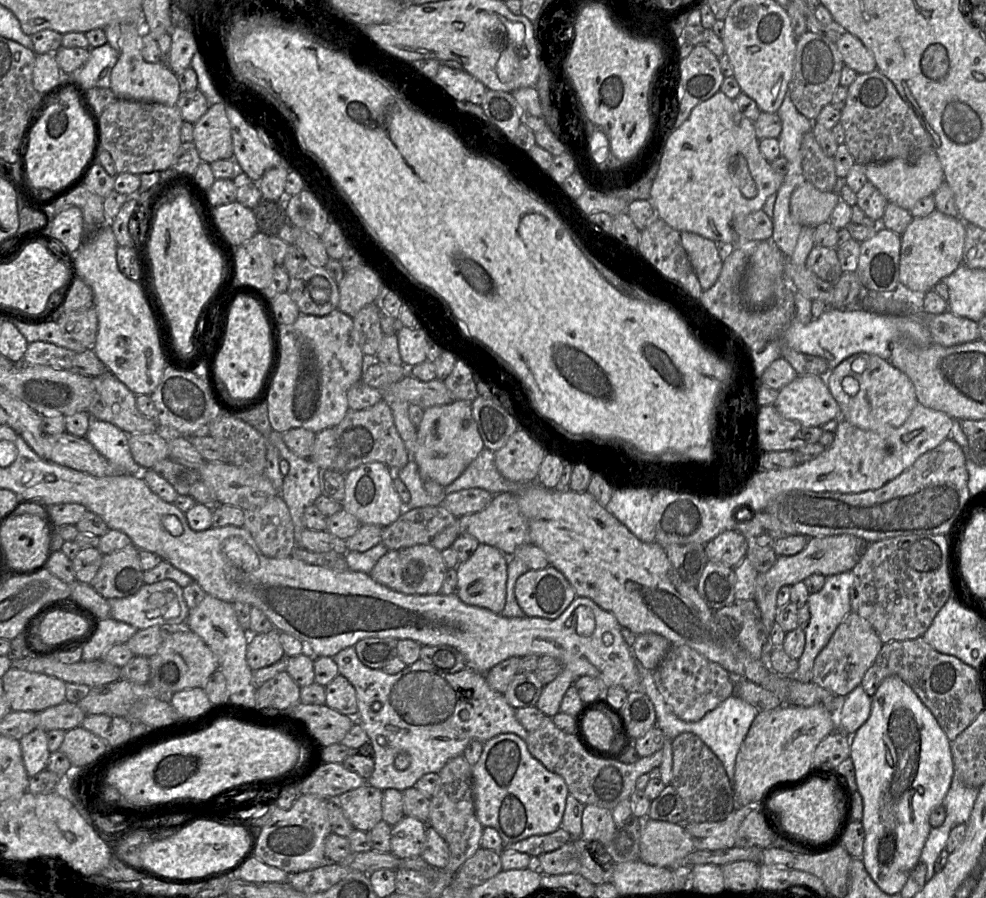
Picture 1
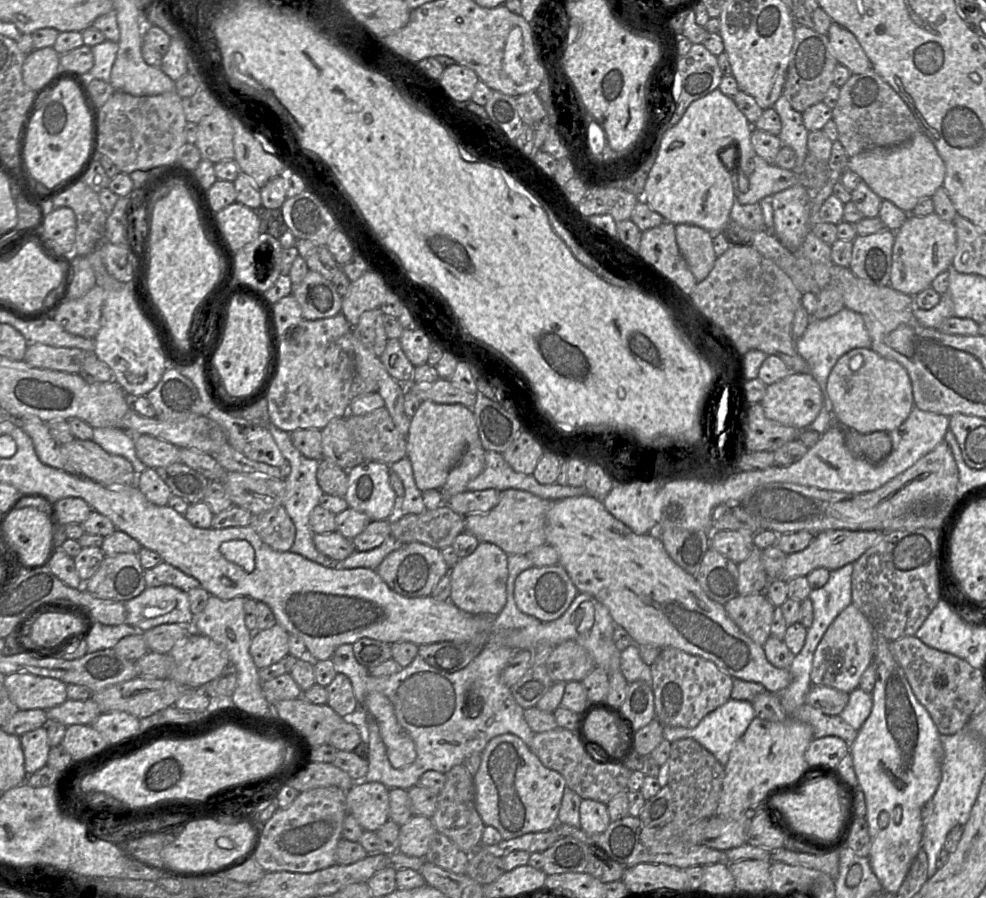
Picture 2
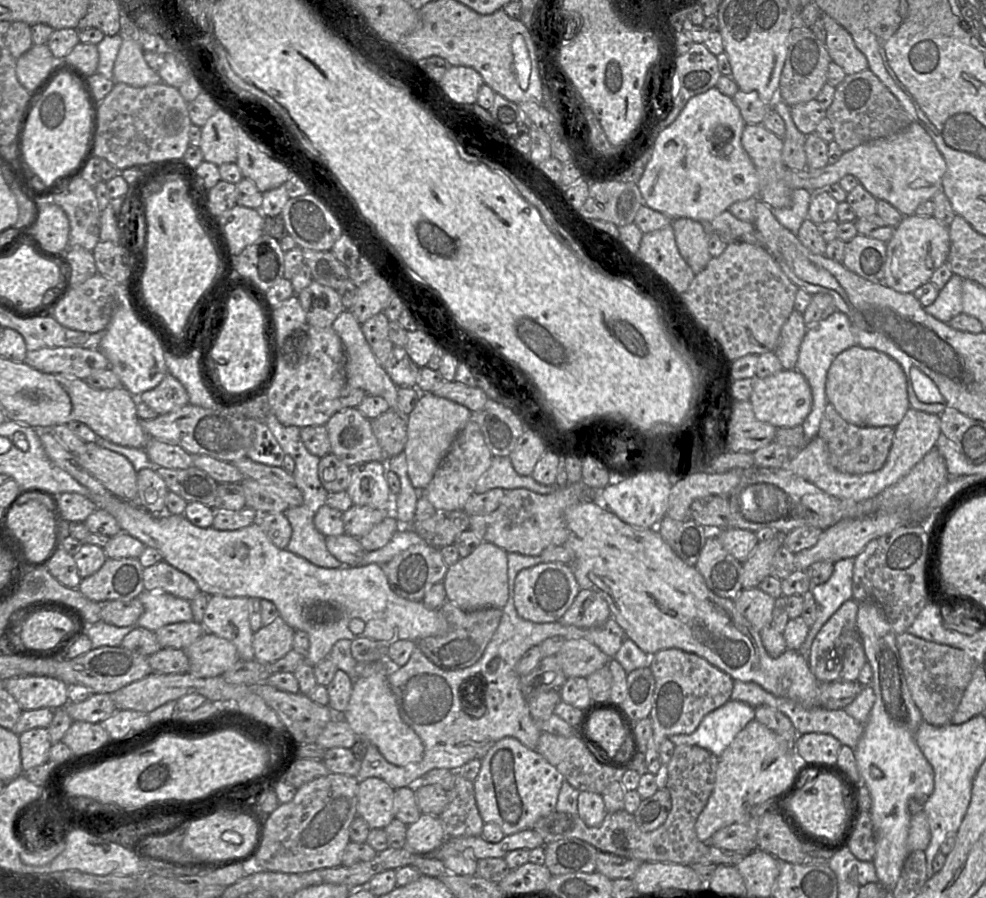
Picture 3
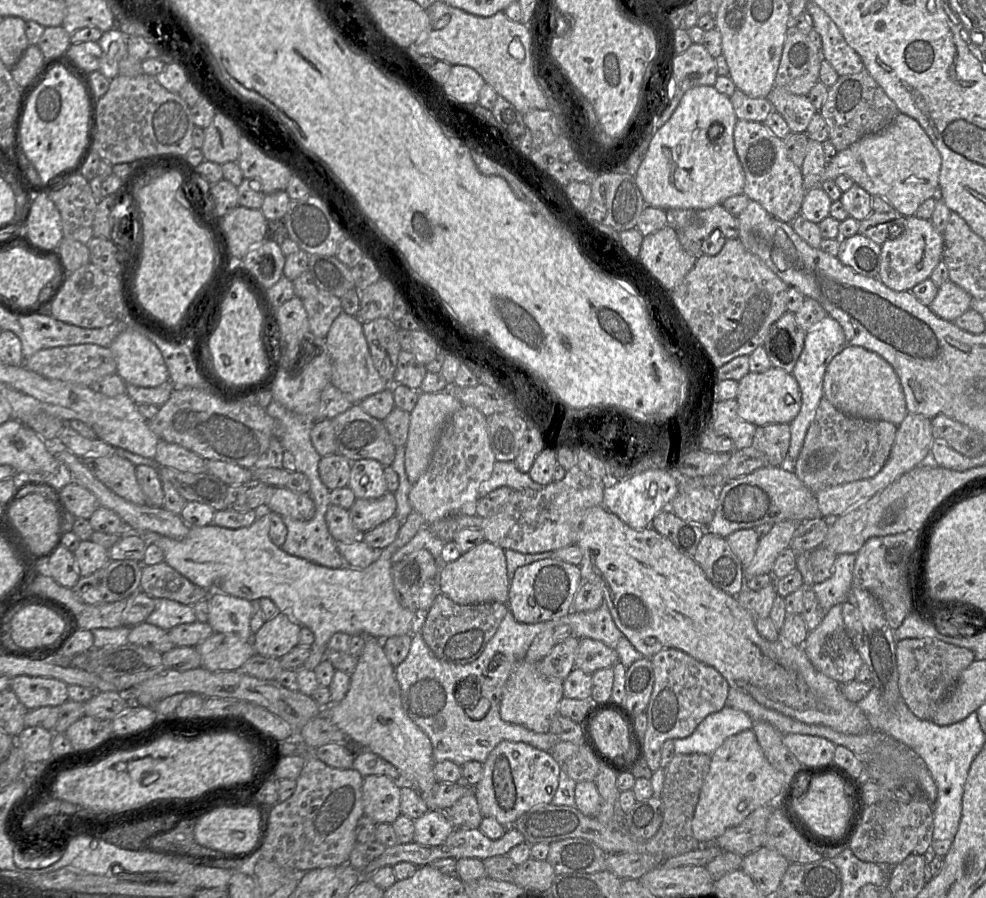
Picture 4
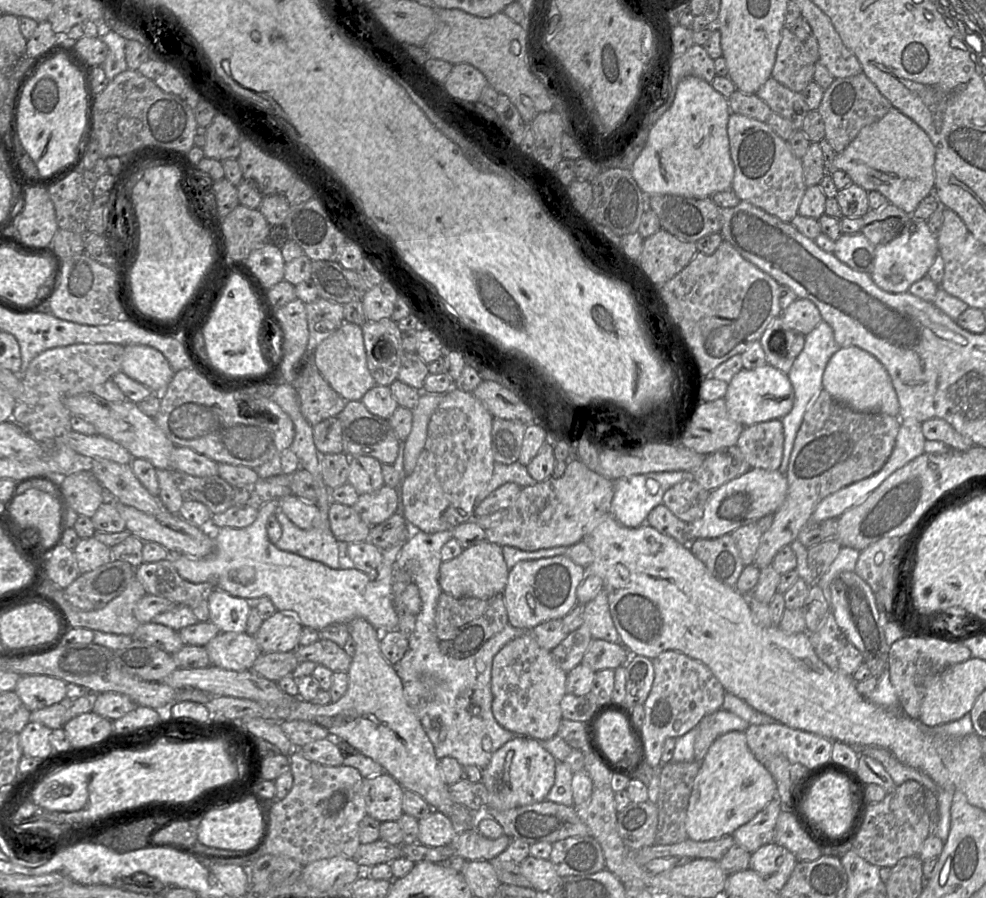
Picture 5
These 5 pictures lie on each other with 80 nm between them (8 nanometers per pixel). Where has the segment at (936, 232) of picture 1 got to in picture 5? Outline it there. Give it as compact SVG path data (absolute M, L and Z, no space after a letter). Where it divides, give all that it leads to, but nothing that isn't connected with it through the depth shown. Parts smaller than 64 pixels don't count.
M911 216L902 231L892 240L875 248L874 267L870 274L874 283L891 293L907 292L910 286L927 275L938 255L938 241L927 221Z

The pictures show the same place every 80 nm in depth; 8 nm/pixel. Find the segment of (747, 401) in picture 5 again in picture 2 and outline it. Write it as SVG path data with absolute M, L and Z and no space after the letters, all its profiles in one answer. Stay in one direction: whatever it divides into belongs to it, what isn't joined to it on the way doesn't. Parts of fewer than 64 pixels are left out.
M790 373L768 385L760 404L768 419L798 430L809 429L818 416L823 396L809 373Z

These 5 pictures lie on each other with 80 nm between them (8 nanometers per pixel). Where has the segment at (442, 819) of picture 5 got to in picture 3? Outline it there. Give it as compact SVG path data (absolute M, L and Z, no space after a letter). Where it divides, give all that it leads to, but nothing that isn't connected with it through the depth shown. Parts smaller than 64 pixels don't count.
M421 814L416 822L407 826L405 847L425 855L439 848L445 839L446 833L438 816Z

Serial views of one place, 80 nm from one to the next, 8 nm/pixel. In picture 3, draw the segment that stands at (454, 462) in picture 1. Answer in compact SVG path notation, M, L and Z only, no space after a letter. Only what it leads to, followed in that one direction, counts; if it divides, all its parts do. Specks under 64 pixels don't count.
M432 392L421 393L416 406L407 416L407 440L404 453L411 483L419 492L432 480L441 461L447 454L458 433L471 419L472 412L465 406Z

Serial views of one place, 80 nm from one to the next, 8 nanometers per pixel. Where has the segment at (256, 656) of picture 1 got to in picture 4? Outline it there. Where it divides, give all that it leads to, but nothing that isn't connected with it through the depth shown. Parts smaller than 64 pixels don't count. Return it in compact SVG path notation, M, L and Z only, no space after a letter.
M280 612L252 634L255 653L274 658L284 656L298 645L301 627L288 615Z

